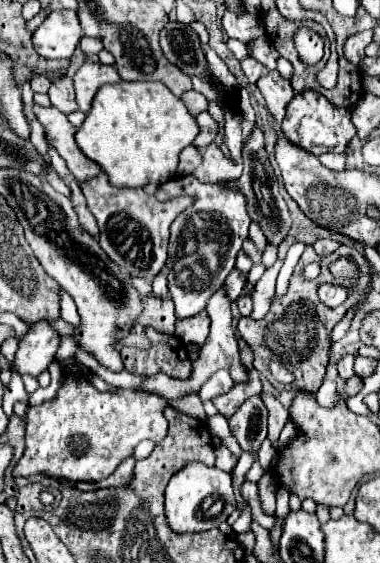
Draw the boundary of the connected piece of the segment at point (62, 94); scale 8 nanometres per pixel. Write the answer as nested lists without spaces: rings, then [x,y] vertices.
[[[62,76],[60,80],[52,82],[50,90],[48,90],[50,102],[54,108],[58,108],[64,114],[70,114],[74,110],[78,110],[76,104],[76,94],[74,94],[74,86],[72,86],[72,78],[70,76]]]

